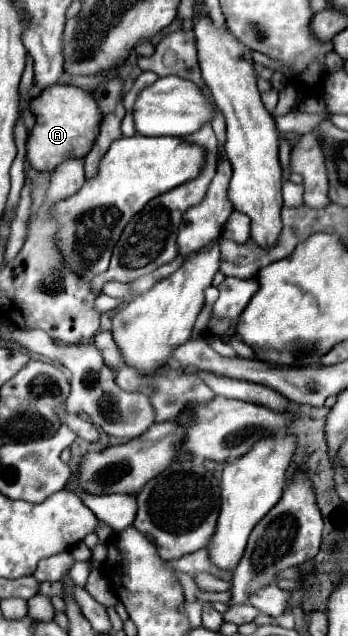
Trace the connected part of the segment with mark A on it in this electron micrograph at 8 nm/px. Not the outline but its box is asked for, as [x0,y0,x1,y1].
[27,84,103,172]

